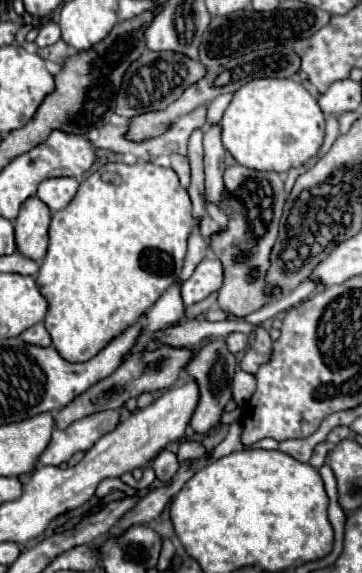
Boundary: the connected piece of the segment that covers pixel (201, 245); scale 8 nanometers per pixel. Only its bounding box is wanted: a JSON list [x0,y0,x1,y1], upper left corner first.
[178,223,208,283]

